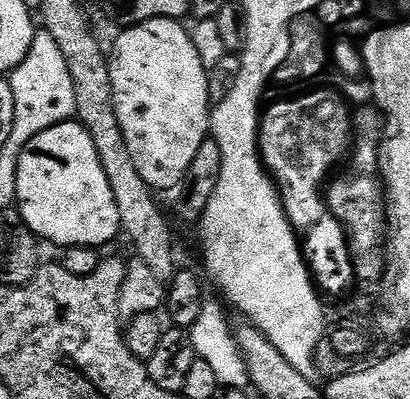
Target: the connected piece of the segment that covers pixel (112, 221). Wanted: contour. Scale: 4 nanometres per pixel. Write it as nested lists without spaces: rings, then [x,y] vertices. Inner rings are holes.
[[[78,120],[62,121],[53,127],[49,127],[45,131],[41,131],[41,135],[37,135],[25,147],[25,151],[19,156],[17,169],[17,195],[19,196],[17,208],[19,214],[25,219],[27,226],[35,232],[35,236],[44,242],[52,241],[58,247],[66,247],[68,245],[93,245],[96,247],[104,247],[115,236],[121,233],[121,215],[117,211],[117,199],[113,197],[113,187],[109,185],[109,175],[105,171],[105,167],[101,163],[101,159],[97,155],[97,147],[93,143],[93,139],[89,135],[89,131],[85,131],[85,127],[79,124]]]

